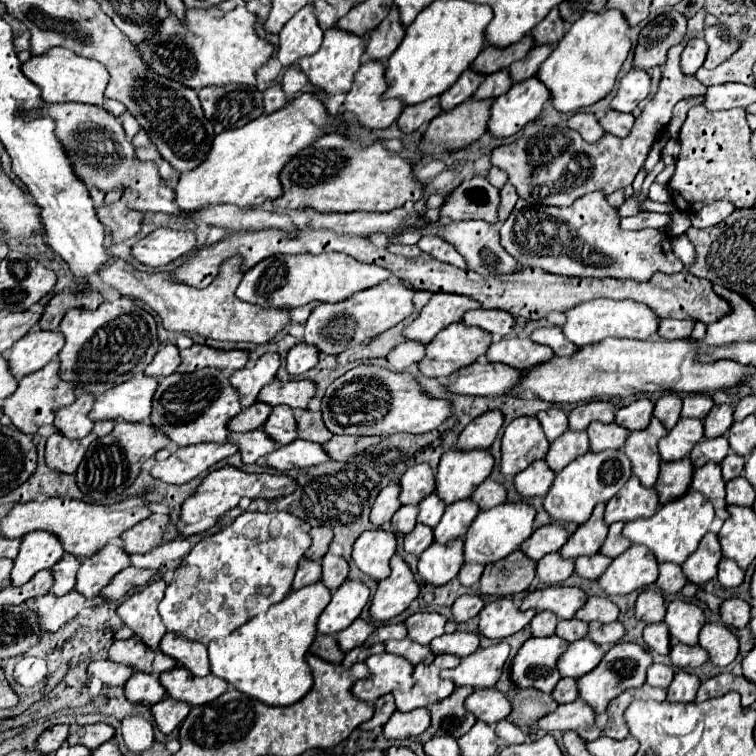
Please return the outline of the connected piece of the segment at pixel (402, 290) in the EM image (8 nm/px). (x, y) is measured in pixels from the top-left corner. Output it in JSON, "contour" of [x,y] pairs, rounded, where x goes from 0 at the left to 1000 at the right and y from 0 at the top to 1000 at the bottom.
{"contour":[[[505,373],[468,389],[455,399],[423,402],[413,410],[410,421],[402,429],[402,452],[415,455],[429,468],[450,468],[466,455],[479,452],[484,444],[500,444],[542,418],[548,410],[548,389],[550,384],[534,373]]]}

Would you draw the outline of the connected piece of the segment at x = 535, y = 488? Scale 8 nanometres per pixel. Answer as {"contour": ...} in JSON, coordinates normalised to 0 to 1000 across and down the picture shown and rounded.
{"contour":[[[720,608],[704,611],[696,622],[683,627],[680,643],[690,659],[704,659],[704,656],[720,656],[733,635],[733,624],[725,619]]]}

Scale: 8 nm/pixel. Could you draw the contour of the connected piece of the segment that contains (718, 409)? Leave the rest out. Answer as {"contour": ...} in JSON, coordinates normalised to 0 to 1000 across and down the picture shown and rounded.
{"contour":[[[963,534],[944,537],[942,545],[937,545],[937,550],[931,553],[931,579],[947,579],[952,574],[960,574],[971,558],[968,545],[971,540]]]}

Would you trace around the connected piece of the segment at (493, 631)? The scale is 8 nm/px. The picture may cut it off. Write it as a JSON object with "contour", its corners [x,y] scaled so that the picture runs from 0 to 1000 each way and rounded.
{"contour":[[[661,791],[638,804],[638,810],[632,812],[635,817],[632,833],[643,844],[669,844],[690,833],[704,820],[706,812],[709,807],[690,810],[677,799],[675,791]]]}

